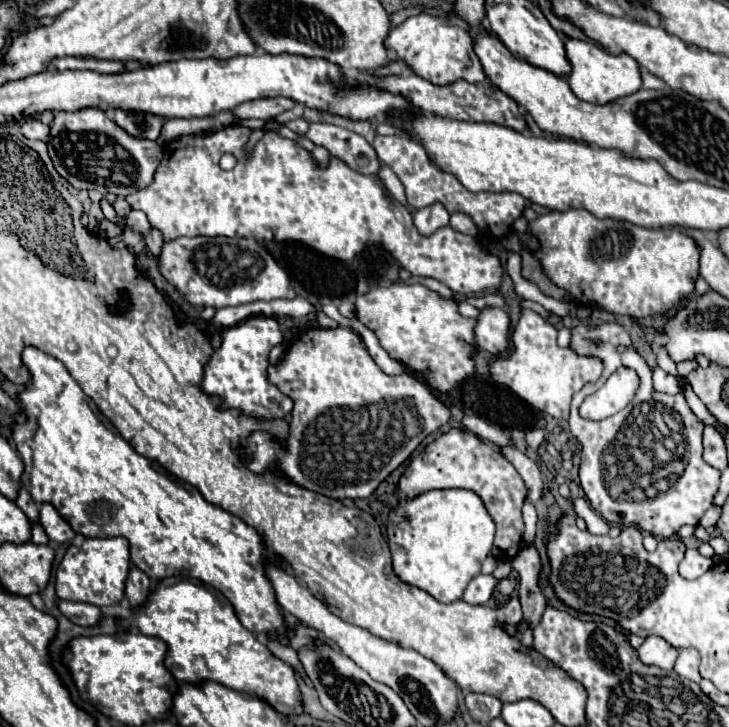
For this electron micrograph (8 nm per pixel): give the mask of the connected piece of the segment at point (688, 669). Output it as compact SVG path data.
M681 649L679 657L675 661L675 673L681 677L687 677L691 681L699 681L701 679L699 661L701 661L701 657L695 649Z

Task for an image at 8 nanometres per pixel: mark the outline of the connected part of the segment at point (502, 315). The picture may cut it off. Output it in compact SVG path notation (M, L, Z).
M487 307L477 317L475 327L475 339L477 345L493 355L499 355L509 349L511 339L511 319L507 311L499 307Z

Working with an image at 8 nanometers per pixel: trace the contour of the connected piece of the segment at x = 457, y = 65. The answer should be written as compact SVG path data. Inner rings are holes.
M419 13L391 29L391 33L385 39L385 47L397 51L397 57L405 61L417 75L423 79L435 83L435 85L449 85L457 79L467 79L469 83L485 81L485 73L481 67L481 61L475 53L475 39L473 35L459 27L459 25L447 25L443 17L435 17L429 13Z

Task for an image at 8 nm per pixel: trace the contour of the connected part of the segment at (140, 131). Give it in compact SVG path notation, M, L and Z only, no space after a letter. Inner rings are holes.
M113 109L111 117L123 131L131 133L131 137L151 139L151 141L159 139L159 133L167 121L167 119L155 117L151 113L131 113L125 109Z

